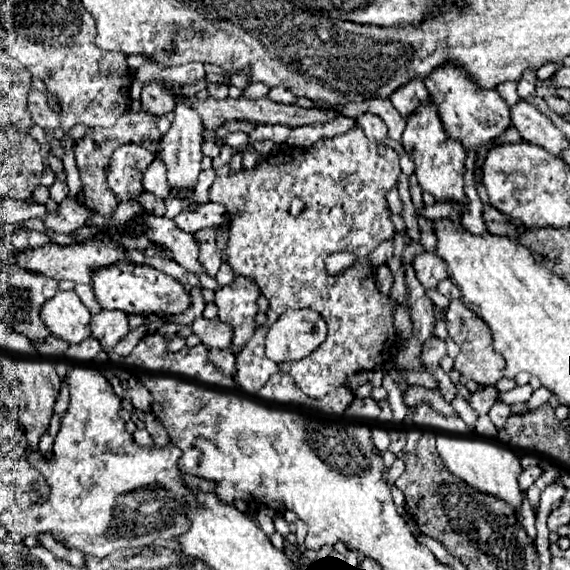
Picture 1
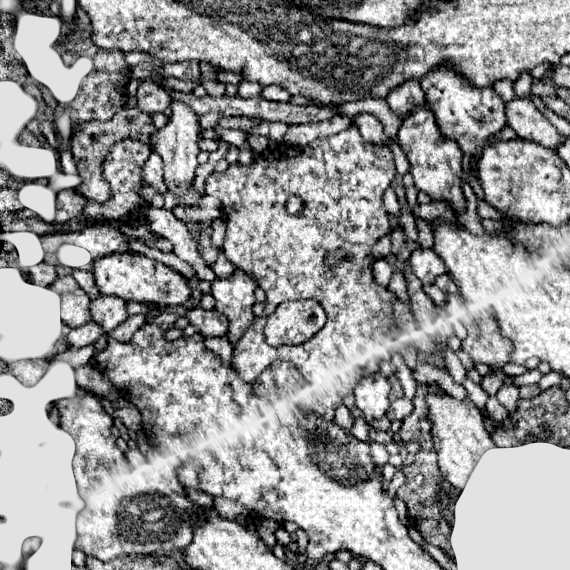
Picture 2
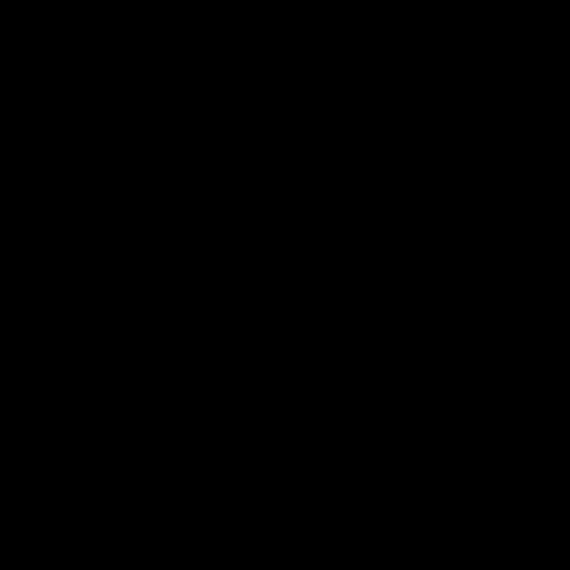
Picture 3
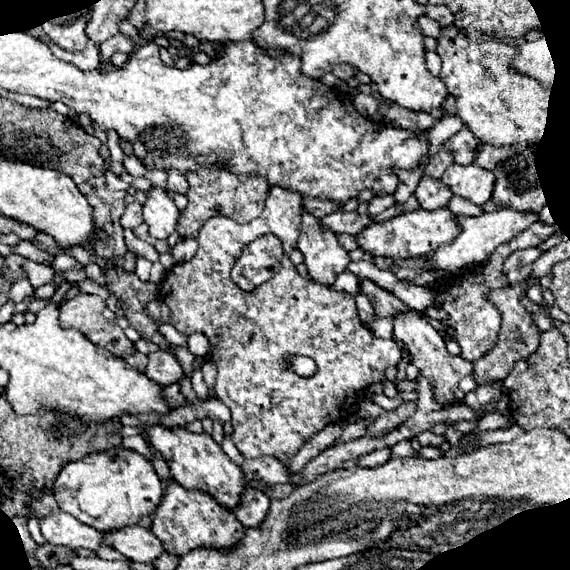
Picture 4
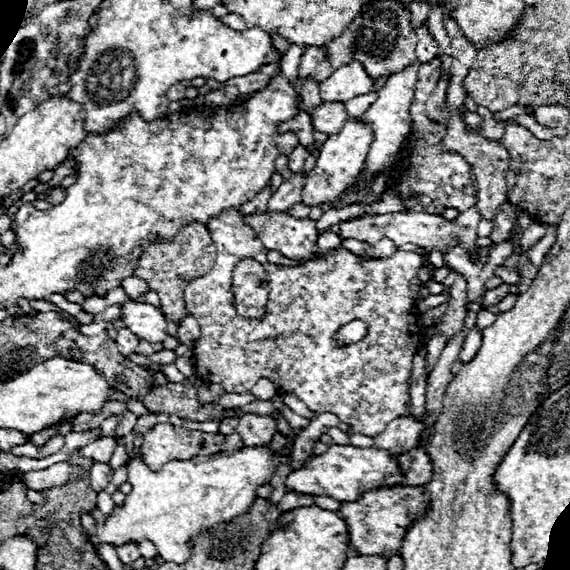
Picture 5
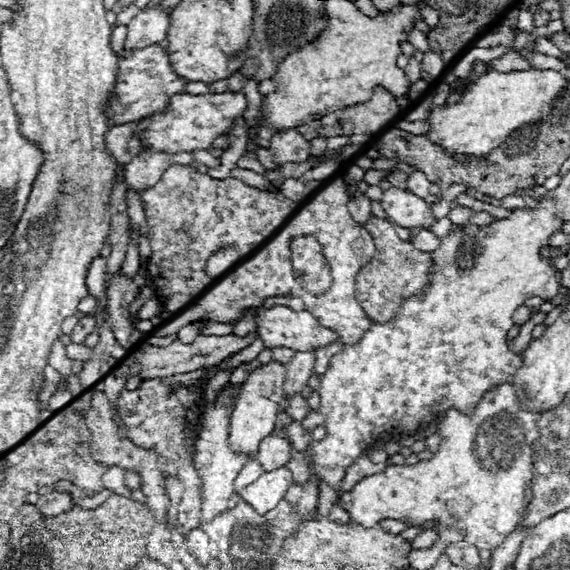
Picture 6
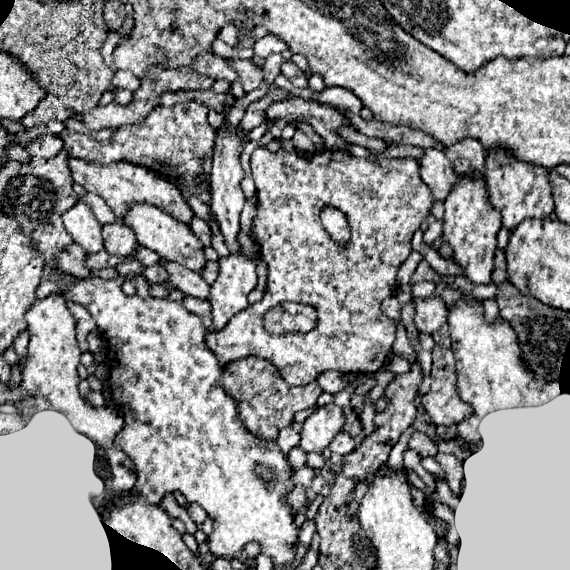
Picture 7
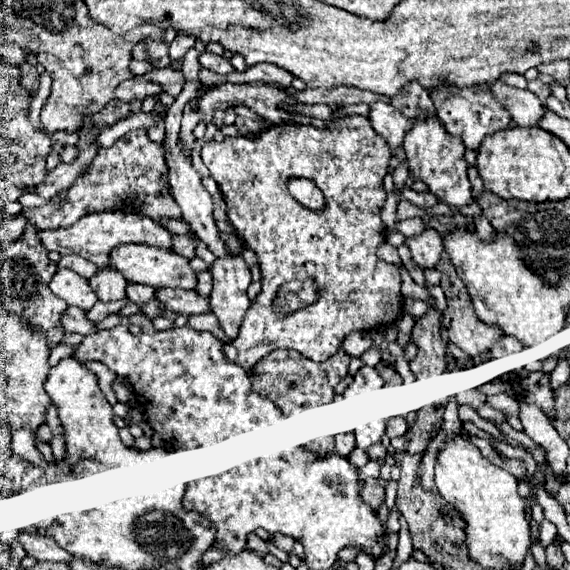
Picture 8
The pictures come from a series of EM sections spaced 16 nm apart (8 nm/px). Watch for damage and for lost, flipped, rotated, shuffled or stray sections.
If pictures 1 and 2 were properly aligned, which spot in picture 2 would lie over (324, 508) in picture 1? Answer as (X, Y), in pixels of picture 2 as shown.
(326, 517)

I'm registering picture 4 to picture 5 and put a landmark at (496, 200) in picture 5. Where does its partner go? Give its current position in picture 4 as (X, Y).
(495, 371)

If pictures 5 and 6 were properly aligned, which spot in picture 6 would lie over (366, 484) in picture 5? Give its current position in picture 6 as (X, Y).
(166, 115)

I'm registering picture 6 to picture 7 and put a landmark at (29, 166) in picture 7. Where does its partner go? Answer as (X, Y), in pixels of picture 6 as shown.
(221, 556)

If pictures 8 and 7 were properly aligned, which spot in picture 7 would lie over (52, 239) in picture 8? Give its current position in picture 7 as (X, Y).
(82, 171)

